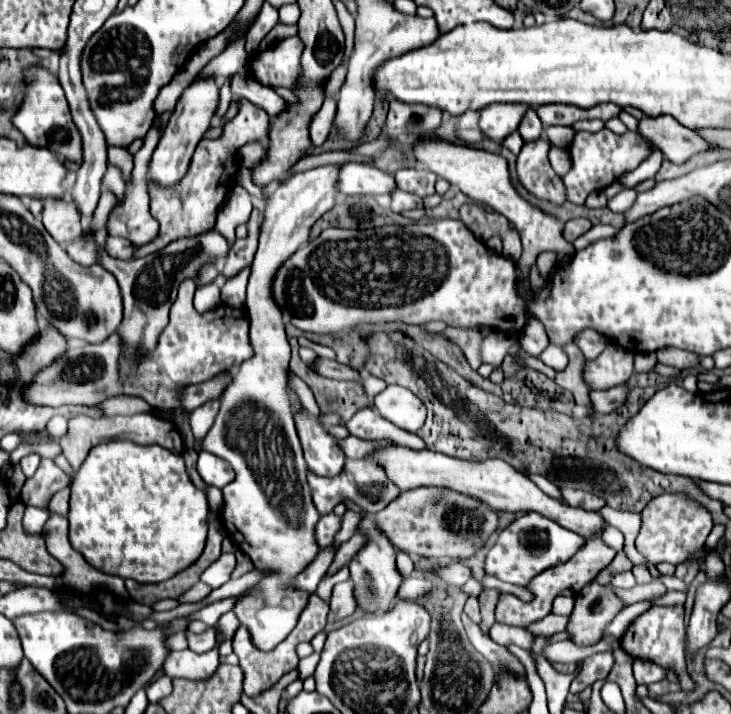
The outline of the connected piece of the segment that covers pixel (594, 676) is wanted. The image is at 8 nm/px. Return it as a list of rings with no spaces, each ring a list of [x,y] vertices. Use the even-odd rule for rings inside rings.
[[[598,652],[598,654],[584,658],[578,674],[574,676],[574,680],[570,684],[569,692],[579,694],[586,686],[592,686],[596,680],[604,680],[608,676],[612,664],[614,664],[614,658],[610,652]]]

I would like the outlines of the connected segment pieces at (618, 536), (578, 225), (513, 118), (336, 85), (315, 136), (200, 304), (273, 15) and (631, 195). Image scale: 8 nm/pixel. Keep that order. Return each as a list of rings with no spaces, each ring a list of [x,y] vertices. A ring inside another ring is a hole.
[[[608,526],[608,528],[602,532],[600,538],[604,540],[606,546],[610,546],[610,548],[616,550],[616,552],[620,552],[622,546],[624,546],[624,536],[622,536],[622,532],[620,532],[618,528],[614,528],[614,526]]]
[[[576,218],[576,220],[570,220],[564,224],[564,230],[562,230],[562,236],[568,240],[568,242],[574,242],[578,236],[582,236],[584,232],[590,230],[590,222],[586,218]]]
[[[486,106],[480,112],[480,128],[490,140],[504,140],[508,134],[512,134],[520,118],[526,114],[528,106]]]
[[[340,66],[340,68],[334,70],[334,74],[330,76],[330,80],[328,80],[328,84],[326,84],[326,96],[328,96],[330,92],[338,92],[338,90],[340,90],[340,86],[342,86],[342,82],[344,82],[344,76],[346,76],[346,66]]]
[[[332,94],[324,100],[322,108],[318,110],[318,114],[314,116],[314,120],[310,124],[310,138],[312,138],[314,146],[322,146],[322,142],[326,140],[332,120],[334,120],[334,114],[336,114],[336,96]]]
[[[206,284],[198,286],[194,294],[194,308],[198,312],[208,312],[214,310],[220,304],[220,288],[216,284]]]
[[[264,1],[262,8],[251,26],[250,30],[246,33],[246,51],[252,55],[259,46],[260,42],[270,32],[270,30],[278,23],[279,14],[273,6]]]
[[[622,190],[614,198],[608,200],[608,208],[612,212],[626,212],[632,206],[634,200],[636,200],[636,192],[634,190]]]

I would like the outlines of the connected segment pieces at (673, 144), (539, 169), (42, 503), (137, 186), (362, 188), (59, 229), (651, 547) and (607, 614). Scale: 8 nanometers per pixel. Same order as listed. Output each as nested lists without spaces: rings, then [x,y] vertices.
[[[644,116],[638,122],[638,132],[652,142],[668,160],[682,164],[686,162],[692,154],[702,152],[710,148],[712,144],[706,144],[694,130],[688,130],[674,118],[648,118]]]
[[[544,136],[536,142],[526,142],[516,158],[516,174],[518,182],[532,196],[562,206],[566,202],[564,182],[552,170],[548,162],[548,150],[550,150],[550,140],[546,140]]]
[[[42,460],[36,474],[28,478],[22,486],[22,502],[48,510],[50,498],[62,488],[68,488],[70,482],[72,478],[62,472],[52,460]]]
[[[152,126],[148,130],[148,134],[144,136],[144,144],[142,148],[136,152],[134,156],[134,170],[132,170],[132,184],[128,186],[126,190],[126,200],[116,206],[112,212],[110,212],[110,218],[108,218],[108,234],[110,236],[122,236],[122,238],[128,238],[136,248],[138,246],[146,246],[148,242],[152,242],[158,234],[158,222],[156,218],[150,214],[150,208],[148,208],[148,192],[146,192],[146,180],[148,180],[148,162],[152,158],[152,152],[160,140],[160,126]]]
[[[350,162],[342,168],[338,188],[344,194],[364,194],[364,196],[380,196],[380,194],[392,194],[396,190],[394,176],[388,172],[378,170],[376,166]]]
[[[48,198],[44,202],[42,222],[52,238],[60,244],[74,242],[82,236],[80,210],[76,210],[76,204],[72,200],[68,202],[62,198]]]
[[[662,494],[654,498],[642,512],[642,528],[636,538],[636,548],[652,562],[670,562],[682,564],[688,556],[700,550],[712,530],[712,518],[706,508],[694,500],[686,500],[682,494]]]
[[[592,582],[576,596],[576,606],[566,626],[568,640],[580,648],[598,644],[606,626],[622,608],[624,604],[606,586]]]

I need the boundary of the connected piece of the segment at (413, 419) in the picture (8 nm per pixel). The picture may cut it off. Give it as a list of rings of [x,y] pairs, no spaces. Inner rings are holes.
[[[388,386],[374,398],[374,406],[378,408],[382,418],[392,422],[394,426],[400,426],[402,430],[416,432],[420,430],[420,426],[424,426],[426,406],[406,388]]]

